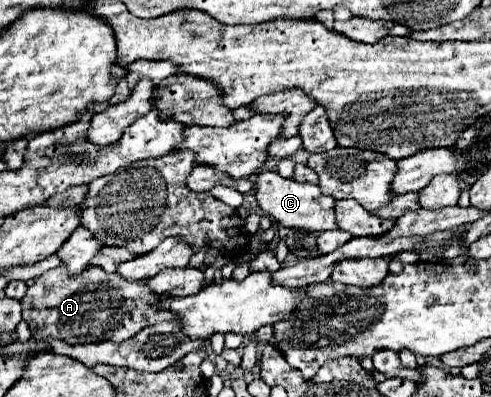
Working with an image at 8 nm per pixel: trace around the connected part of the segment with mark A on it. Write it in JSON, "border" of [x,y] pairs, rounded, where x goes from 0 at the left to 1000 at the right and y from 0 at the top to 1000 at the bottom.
{"border":[[[114,673],[81,693],[73,713],[57,723],[45,753],[45,798],[69,854],[118,849],[143,859],[143,869],[204,859],[244,864],[273,849],[293,824],[363,804],[363,788],[330,778],[326,758],[338,748],[322,748],[305,733],[297,708],[301,703],[257,708],[253,698],[240,698],[236,688],[224,693],[204,673],[179,673],[163,693],[143,698],[134,673]]]}

